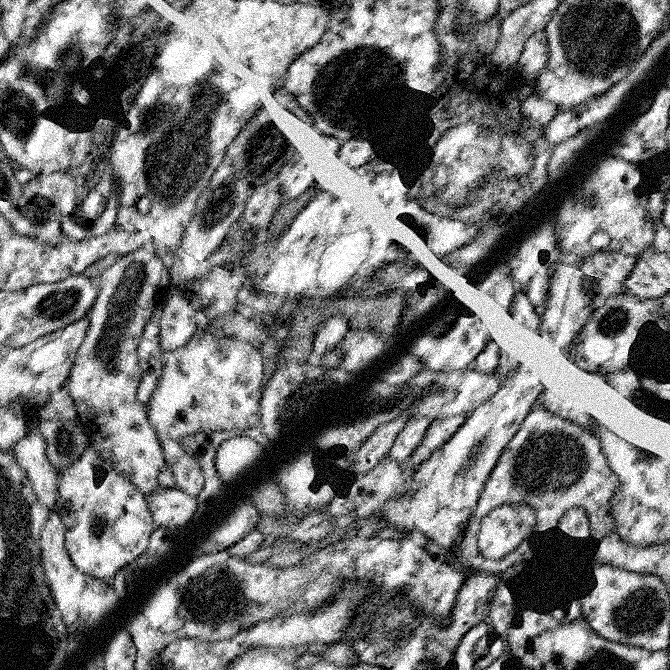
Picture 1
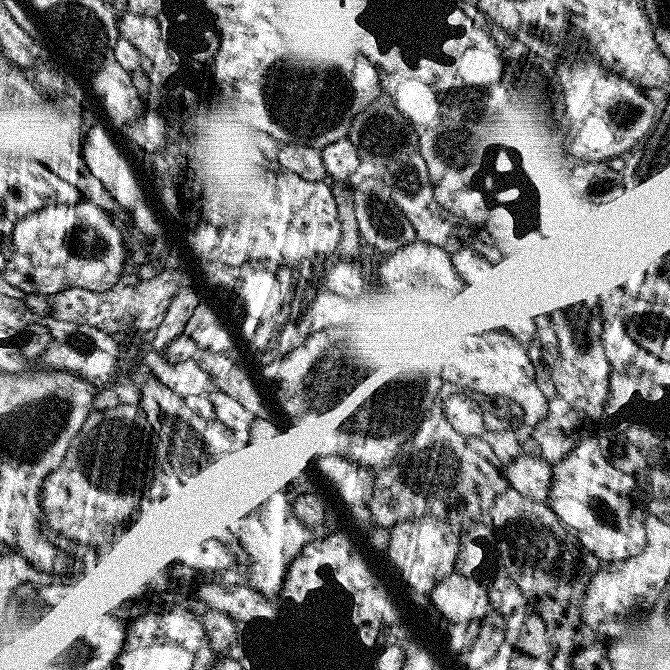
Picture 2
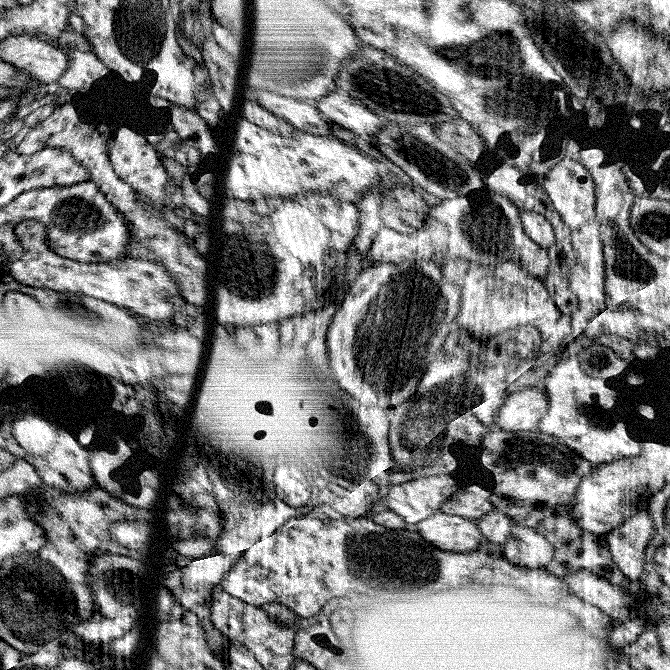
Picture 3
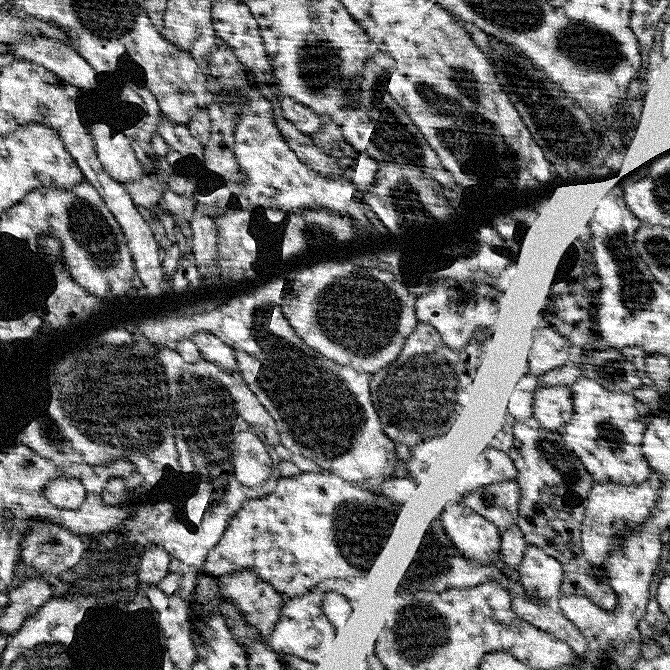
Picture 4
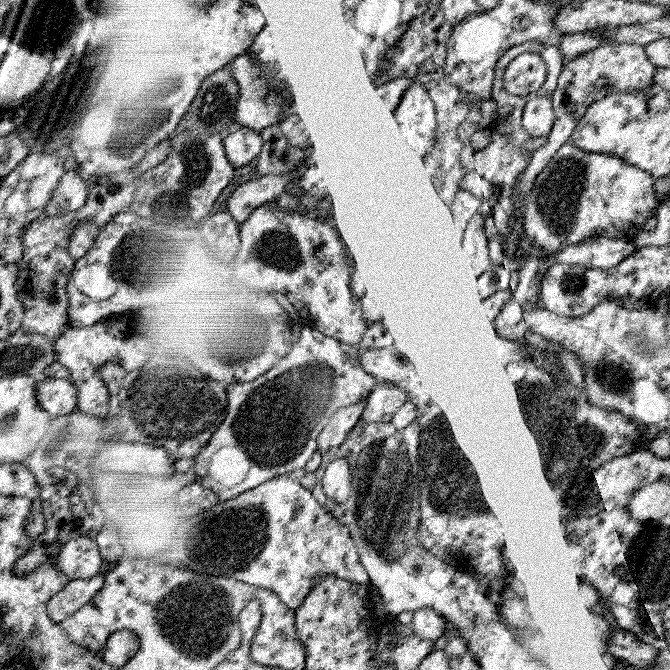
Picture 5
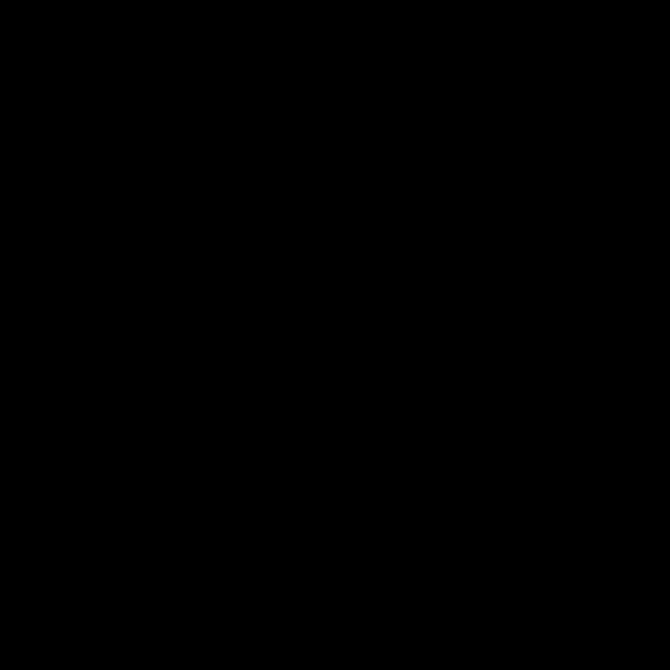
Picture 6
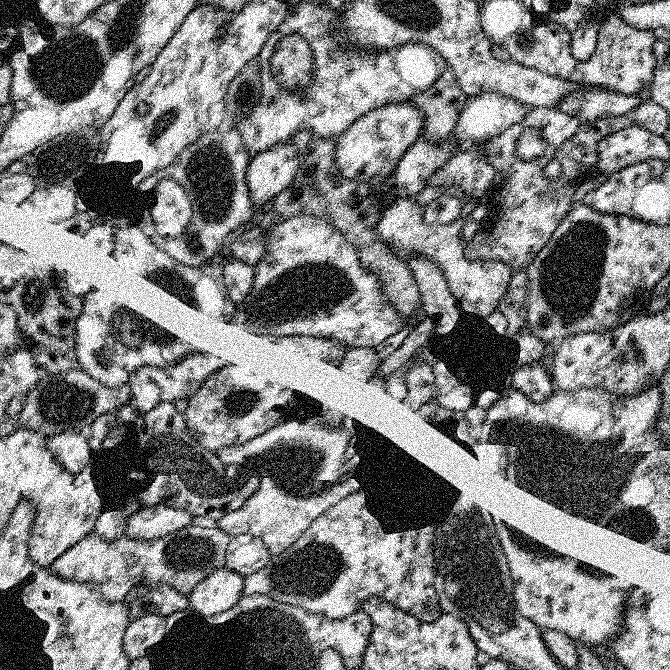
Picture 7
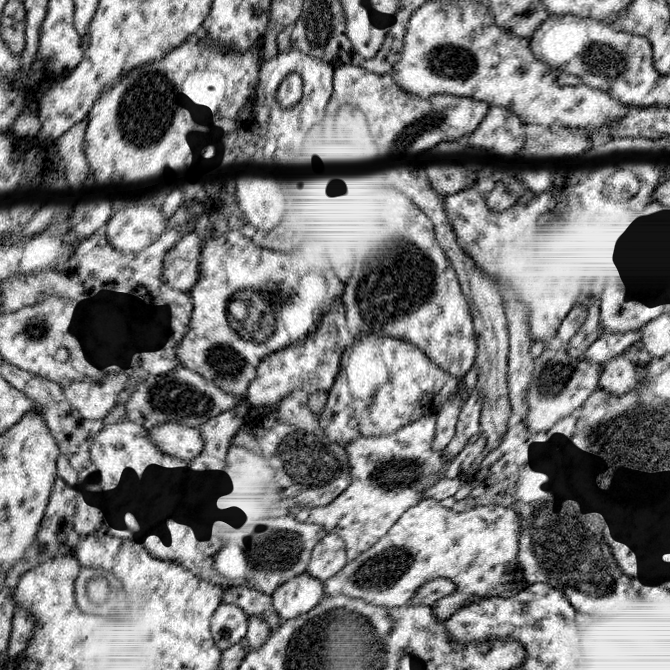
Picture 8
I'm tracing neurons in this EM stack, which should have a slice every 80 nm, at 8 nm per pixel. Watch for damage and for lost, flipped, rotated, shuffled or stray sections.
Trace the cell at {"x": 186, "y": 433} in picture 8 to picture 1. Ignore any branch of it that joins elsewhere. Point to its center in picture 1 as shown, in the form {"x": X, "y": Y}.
{"x": 172, "y": 508}

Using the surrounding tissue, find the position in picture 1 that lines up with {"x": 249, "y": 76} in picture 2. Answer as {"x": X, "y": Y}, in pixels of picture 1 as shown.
{"x": 416, "y": 68}

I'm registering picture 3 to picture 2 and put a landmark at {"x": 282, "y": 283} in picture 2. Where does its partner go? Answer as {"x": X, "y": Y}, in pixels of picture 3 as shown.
{"x": 323, "y": 221}

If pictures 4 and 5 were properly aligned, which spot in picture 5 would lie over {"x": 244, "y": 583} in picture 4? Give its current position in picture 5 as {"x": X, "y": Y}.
{"x": 332, "y": 599}

